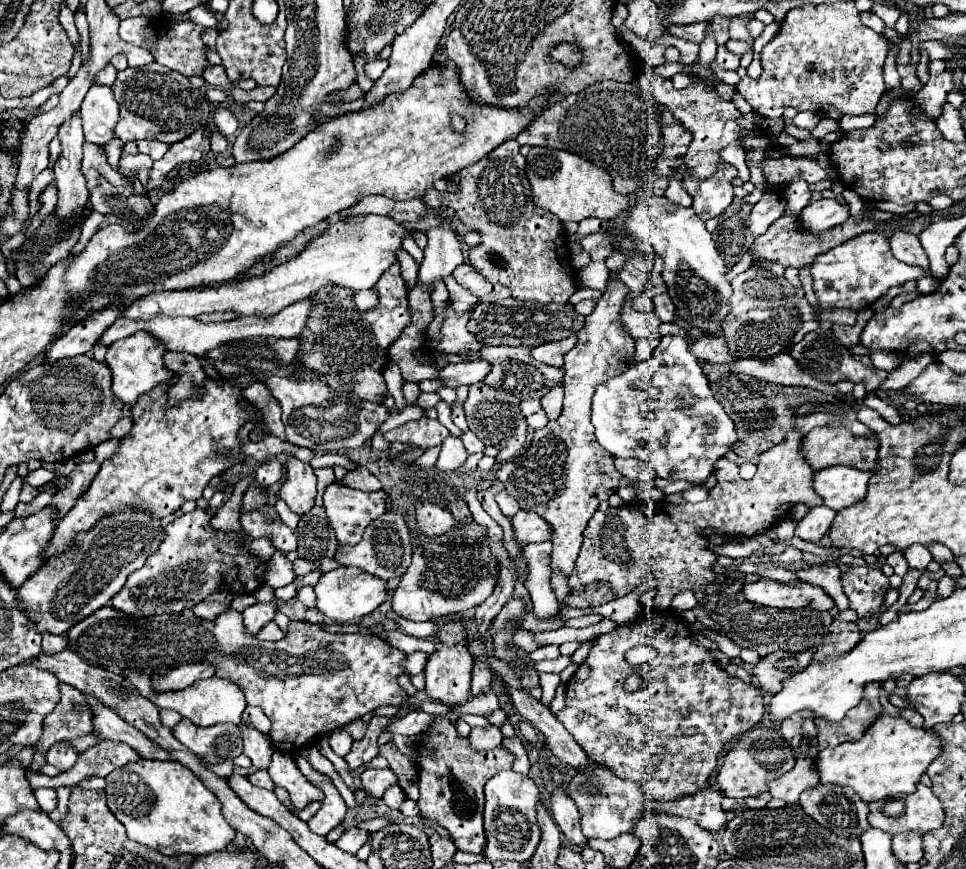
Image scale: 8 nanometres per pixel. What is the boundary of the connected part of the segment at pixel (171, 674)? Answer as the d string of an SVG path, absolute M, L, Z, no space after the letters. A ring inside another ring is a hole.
M190 663L190 665L180 665L178 669L170 669L168 673L154 673L152 675L152 685L156 691L166 693L166 691L176 691L176 689L186 689L194 681L208 679L214 675L214 667L210 663Z

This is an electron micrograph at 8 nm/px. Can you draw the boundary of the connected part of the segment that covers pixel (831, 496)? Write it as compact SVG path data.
M834 465L814 473L814 489L824 499L824 505L840 511L852 503L860 503L866 497L870 477L872 471Z

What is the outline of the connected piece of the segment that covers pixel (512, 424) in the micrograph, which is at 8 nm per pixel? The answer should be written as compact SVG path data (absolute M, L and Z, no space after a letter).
M474 383L474 385L470 385L470 393L468 393L468 399L464 403L464 411L466 411L470 431L484 445L492 445L492 447L498 449L496 459L510 461L524 447L526 433L528 433L528 423L526 423L526 417L520 413L520 399L510 395L508 391L492 389L484 383Z

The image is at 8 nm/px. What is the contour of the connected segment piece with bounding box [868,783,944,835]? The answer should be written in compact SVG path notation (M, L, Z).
M918 783L916 791L912 795L902 797L904 809L900 815L892 817L884 813L884 807L888 801L878 801L870 803L870 815L868 821L872 827L878 827L886 833L930 833L942 827L944 823L944 811L940 801L934 797L932 789Z

